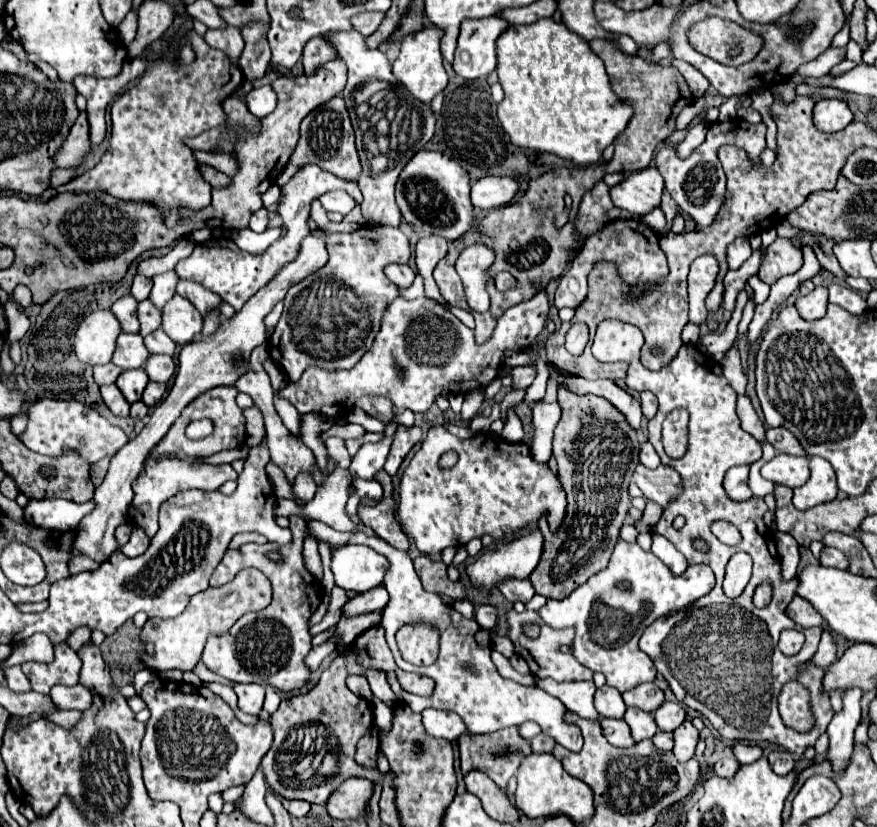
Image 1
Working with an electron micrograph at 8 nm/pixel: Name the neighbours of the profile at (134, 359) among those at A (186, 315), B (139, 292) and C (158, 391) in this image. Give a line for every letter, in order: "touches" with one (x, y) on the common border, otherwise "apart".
A: apart
B: apart
C: apart

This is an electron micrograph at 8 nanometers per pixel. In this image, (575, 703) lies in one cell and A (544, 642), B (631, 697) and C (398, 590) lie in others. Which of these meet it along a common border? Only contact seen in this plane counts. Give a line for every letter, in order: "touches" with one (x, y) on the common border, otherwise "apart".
A: touches (561, 681)
B: apart
C: touches (552, 695)

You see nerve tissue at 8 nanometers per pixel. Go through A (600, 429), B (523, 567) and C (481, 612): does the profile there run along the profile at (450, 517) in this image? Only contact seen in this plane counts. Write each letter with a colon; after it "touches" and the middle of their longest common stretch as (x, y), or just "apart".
A: touches (564, 508)
B: touches (503, 539)
C: apart

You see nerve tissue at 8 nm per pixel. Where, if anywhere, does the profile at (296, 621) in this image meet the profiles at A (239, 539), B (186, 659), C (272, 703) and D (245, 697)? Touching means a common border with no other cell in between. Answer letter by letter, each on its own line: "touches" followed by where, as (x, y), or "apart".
A: touches (245, 544)
B: touches (245, 613)
C: touches (271, 686)
D: touches (251, 683)

